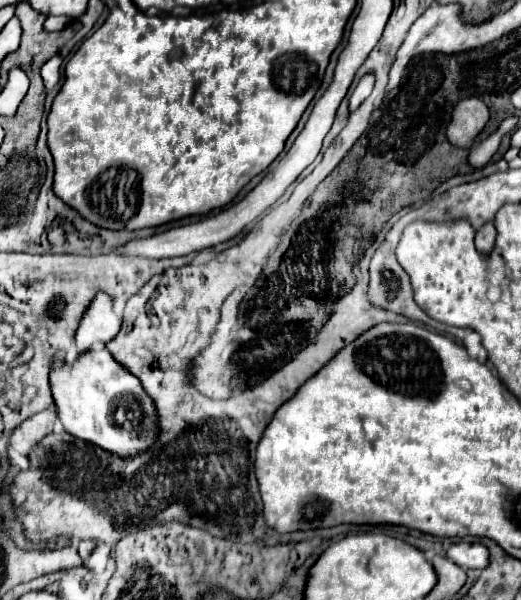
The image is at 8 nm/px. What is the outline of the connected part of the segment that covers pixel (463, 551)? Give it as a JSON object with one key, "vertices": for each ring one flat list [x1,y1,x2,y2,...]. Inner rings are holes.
{"vertices":[[481,542,455,544,455,546,451,546,451,550,447,554,455,564,459,564,467,570,471,570,471,568,483,570,483,568,489,566,489,548]]}

